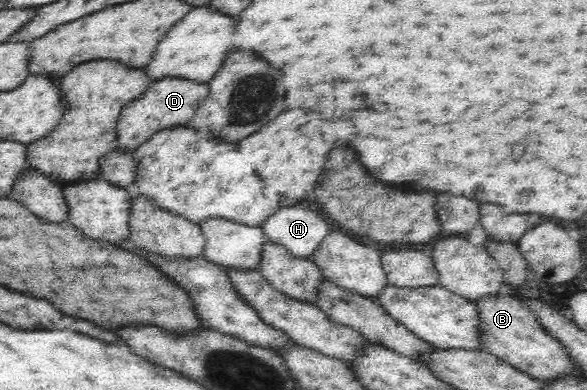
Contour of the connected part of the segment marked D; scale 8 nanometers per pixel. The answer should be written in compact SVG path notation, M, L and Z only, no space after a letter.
M161 78L153 82L143 96L127 104L121 112L119 124L117 124L118 149L126 152L135 151L155 132L167 126L188 123L199 108L198 104L207 98L207 94L209 94L207 84L189 82L181 78Z

